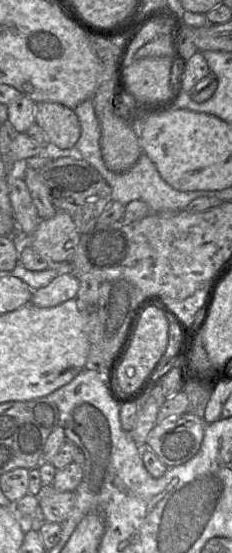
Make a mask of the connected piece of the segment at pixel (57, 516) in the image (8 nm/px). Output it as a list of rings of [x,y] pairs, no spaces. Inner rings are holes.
[[[42,486],[36,496],[40,511],[47,522],[62,524],[69,516],[74,504],[74,492],[59,492],[53,486]]]

